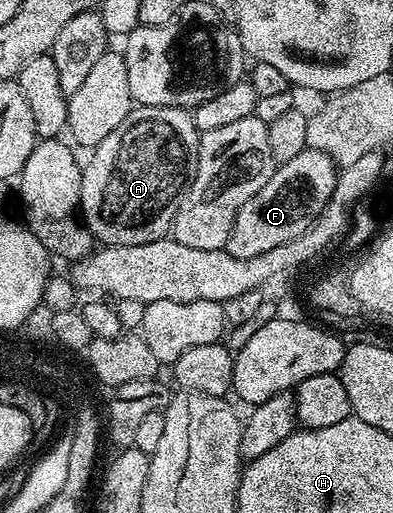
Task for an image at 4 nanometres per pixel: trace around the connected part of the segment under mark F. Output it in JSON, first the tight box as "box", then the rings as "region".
{"box":[225,147,336,258],"region":[[[307,147],[297,154],[297,158],[279,164],[273,178],[269,178],[269,182],[265,182],[265,186],[261,186],[245,206],[241,206],[225,251],[233,254],[233,258],[257,258],[257,254],[265,254],[265,250],[273,250],[273,246],[297,238],[297,234],[304,232],[329,202],[336,175],[336,164],[316,148]]]}

